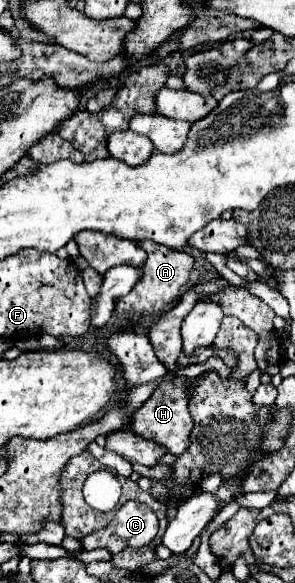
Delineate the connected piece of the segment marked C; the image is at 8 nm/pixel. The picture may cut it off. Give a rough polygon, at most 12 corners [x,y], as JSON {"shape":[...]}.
{"shape":[[127,501],[113,521],[81,545],[141,548],[157,535],[159,520],[145,503]]}

